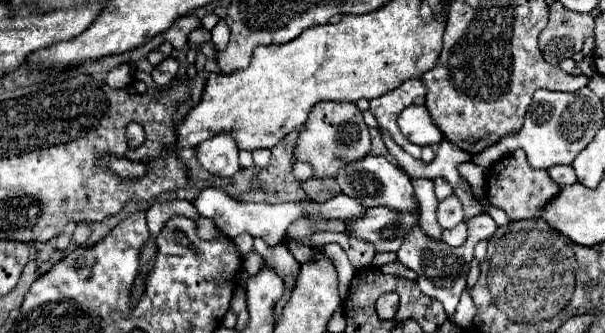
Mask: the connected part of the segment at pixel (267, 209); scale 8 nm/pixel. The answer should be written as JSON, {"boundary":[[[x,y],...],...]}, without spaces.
{"boundary":[[[206,188],[200,192],[198,200],[194,200],[194,206],[198,210],[200,216],[210,218],[218,230],[222,230],[224,236],[228,238],[236,238],[242,232],[248,232],[252,236],[262,238],[268,246],[276,246],[280,244],[286,228],[290,222],[294,222],[300,216],[316,216],[316,218],[356,218],[358,214],[364,214],[366,208],[358,206],[358,202],[352,202],[350,196],[346,194],[338,194],[334,198],[330,198],[328,202],[288,202],[288,204],[242,204],[232,200],[226,192],[216,190],[216,188]]]}

